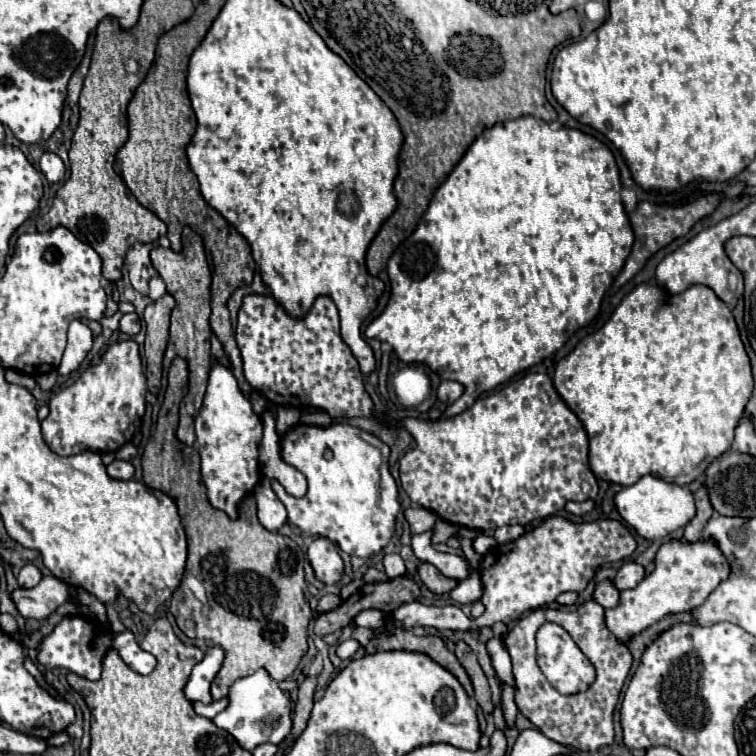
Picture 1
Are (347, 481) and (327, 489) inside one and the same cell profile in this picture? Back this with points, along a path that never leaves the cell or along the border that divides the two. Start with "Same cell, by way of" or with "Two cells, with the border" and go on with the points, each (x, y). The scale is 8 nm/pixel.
Same cell, by way of (339, 490)

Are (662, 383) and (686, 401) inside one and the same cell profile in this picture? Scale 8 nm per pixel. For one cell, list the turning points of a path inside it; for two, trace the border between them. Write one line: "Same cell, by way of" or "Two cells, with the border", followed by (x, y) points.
Same cell, by way of (672, 395)

